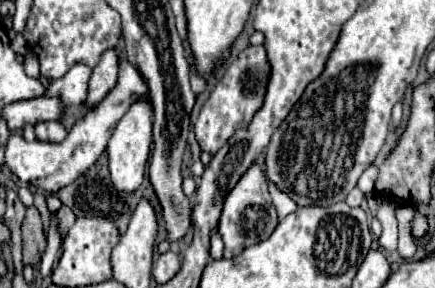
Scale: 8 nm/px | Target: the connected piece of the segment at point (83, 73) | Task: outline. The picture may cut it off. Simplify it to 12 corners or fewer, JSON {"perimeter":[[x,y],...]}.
{"perimeter":[[72,66],[50,82],[46,96],[68,108],[86,100],[88,66]]}

